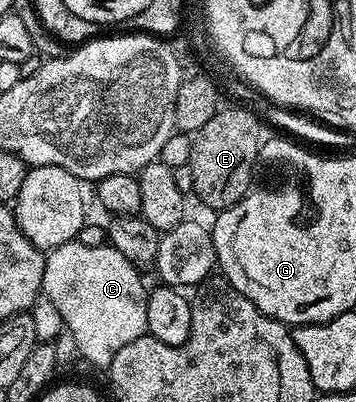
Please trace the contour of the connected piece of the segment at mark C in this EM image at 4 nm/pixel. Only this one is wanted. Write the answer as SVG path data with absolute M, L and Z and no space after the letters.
M73 239L50 249L43 261L43 291L55 312L67 323L75 348L97 367L106 369L113 362L113 354L121 346L129 346L147 331L145 306L147 292L143 288L140 269L116 248L94 248Z

